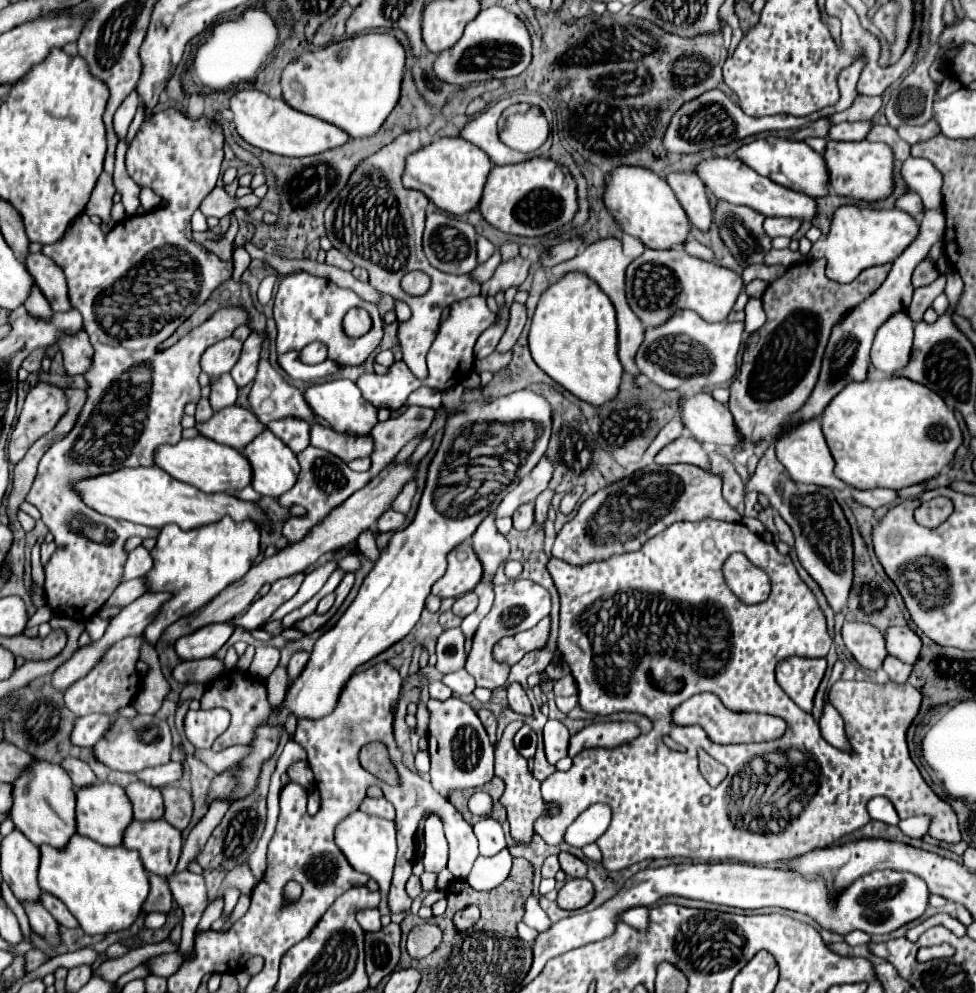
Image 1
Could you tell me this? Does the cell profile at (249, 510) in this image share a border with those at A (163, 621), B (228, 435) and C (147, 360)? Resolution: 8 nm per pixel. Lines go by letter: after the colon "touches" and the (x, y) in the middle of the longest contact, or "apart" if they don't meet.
A: touches (212, 523)
B: apart
C: touches (97, 511)

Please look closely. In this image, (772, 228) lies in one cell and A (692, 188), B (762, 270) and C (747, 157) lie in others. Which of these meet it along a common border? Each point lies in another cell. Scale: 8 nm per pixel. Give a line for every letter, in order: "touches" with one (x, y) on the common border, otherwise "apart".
A: apart
B: apart
C: apart

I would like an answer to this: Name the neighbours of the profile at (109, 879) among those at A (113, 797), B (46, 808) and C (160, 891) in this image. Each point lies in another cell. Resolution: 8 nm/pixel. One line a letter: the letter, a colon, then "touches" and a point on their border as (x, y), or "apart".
A: touches (97, 841)
B: touches (56, 847)
C: touches (148, 892)

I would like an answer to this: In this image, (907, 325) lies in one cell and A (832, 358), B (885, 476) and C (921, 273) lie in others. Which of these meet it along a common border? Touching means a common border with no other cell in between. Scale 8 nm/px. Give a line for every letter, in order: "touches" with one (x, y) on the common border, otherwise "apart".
A: touches (882, 323)
B: touches (887, 376)
C: apart

